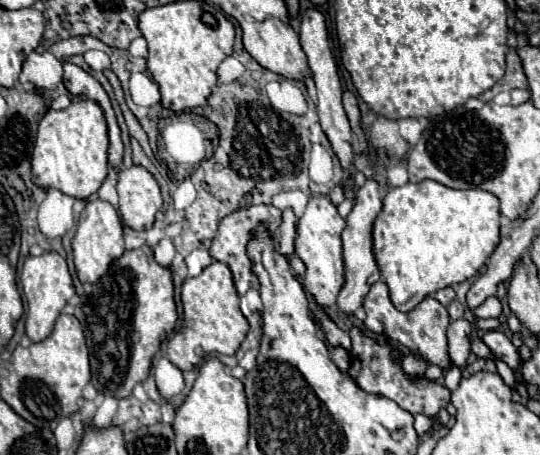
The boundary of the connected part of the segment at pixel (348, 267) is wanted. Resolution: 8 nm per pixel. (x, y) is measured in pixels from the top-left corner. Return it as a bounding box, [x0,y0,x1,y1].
[337,179,381,313]

